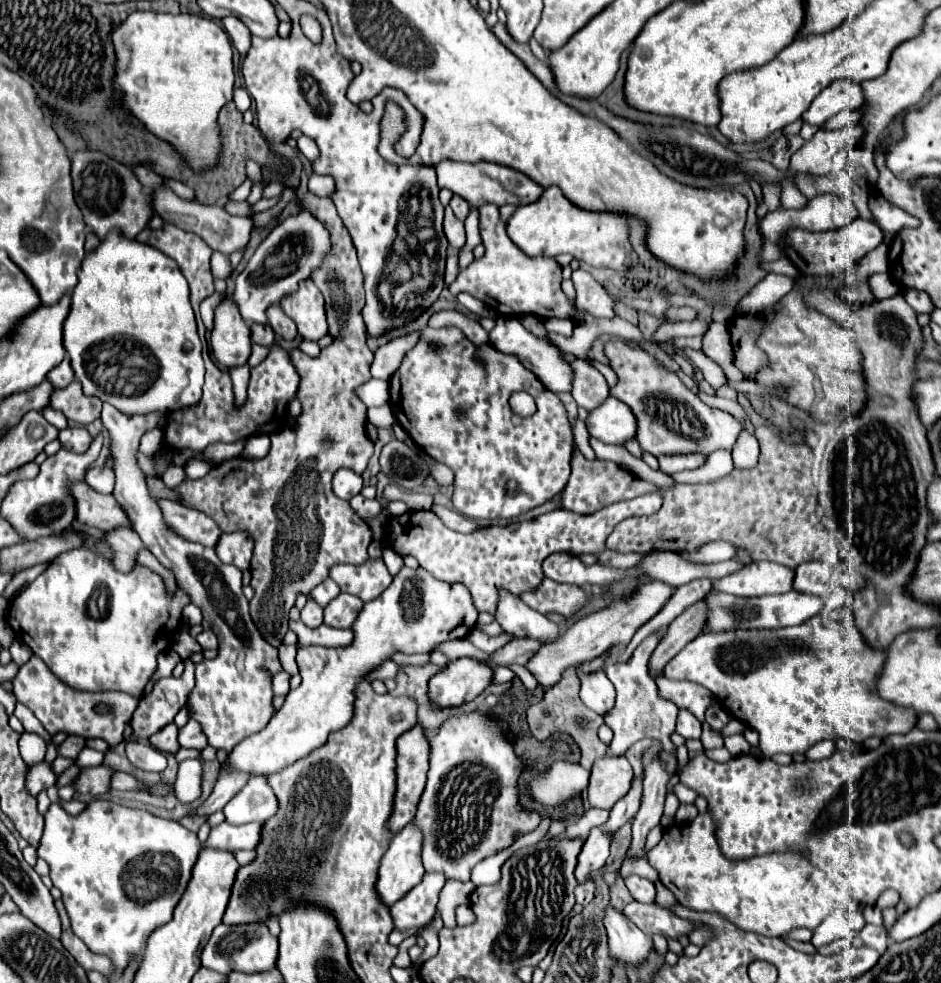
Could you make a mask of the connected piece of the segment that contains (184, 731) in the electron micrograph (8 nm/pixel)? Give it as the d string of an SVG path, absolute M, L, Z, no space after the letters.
M188 721L182 729L180 729L180 747L196 747L196 749L204 749L208 745L208 739L204 737L204 731L200 729L198 721Z

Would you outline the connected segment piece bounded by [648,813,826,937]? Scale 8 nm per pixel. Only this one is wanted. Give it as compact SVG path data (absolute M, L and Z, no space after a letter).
M708 813L698 815L692 823L672 825L664 829L662 841L648 851L648 859L650 865L658 871L660 881L676 895L682 907L692 911L718 913L742 931L752 931L766 937L780 937L796 927L816 929L824 921L824 903L820 901L820 891L818 891L820 885L826 881L822 871L814 869L810 861L798 853L772 853L740 861L724 857L716 843L714 823Z

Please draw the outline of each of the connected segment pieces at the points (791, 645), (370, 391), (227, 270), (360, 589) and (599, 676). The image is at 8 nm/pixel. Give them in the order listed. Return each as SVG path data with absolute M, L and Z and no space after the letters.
M816 615L816 617L810 617L808 621L804 621L804 623L800 623L800 625L780 627L780 629L772 629L772 631L742 631L742 629L738 629L738 631L728 631L728 633L700 633L700 635L698 635L694 641L690 641L674 659L670 659L670 663L668 663L666 669L664 669L664 677L674 679L674 681L692 681L692 683L698 683L698 685L706 687L708 691L712 691L714 697L720 701L720 705L722 705L734 719L738 719L738 721L742 721L742 723L746 723L748 727L752 727L752 729L758 731L758 735L760 735L760 745L758 745L760 751L764 753L764 757L772 757L772 755L776 755L776 753L790 753L790 755L792 755L794 751L796 751L796 753L806 753L812 745L816 745L816 743L822 741L822 739L832 739L832 741L836 741L836 739L848 739L848 741L854 741L854 743L862 743L862 741L866 741L868 737L880 737L880 739L884 739L884 737L894 735L894 733L908 733L908 731L914 727L918 715L916 715L914 711L910 711L910 709L900 709L900 707L896 707L896 705L890 705L890 703L886 703L886 701L880 701L880 699L876 697L876 693L874 693L874 681L876 681L876 675L878 675L880 669L882 669L884 659L886 659L886 653L882 653L882 651L872 651L872 649L864 643L860 631L844 631L838 621L830 621L830 619L826 617L826 623L824 623L824 619Z
M370 379L364 387L358 387L358 397L360 397L368 407L382 407L382 405L388 405L388 403L390 403L388 381Z
M214 253L210 267L212 267L212 275L218 279L226 279L232 273L232 267L230 267L228 257L224 253Z
M368 559L362 565L334 565L330 579L346 593L360 597L364 603L380 597L392 583L392 577L382 559Z
M574 665L576 675L580 677L582 689L580 689L580 699L584 701L584 705L592 711L596 711L598 715L604 715L612 705L614 705L614 685L610 683L610 679L606 677L606 673L602 669L594 671L594 673L584 673L580 671L582 665Z

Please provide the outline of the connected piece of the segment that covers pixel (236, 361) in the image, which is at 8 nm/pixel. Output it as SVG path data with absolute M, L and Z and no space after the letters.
M226 297L216 307L210 343L212 343L214 357L224 367L236 367L248 361L248 355L252 349L250 327L240 317L240 311L236 309L236 303L232 301L232 297Z

